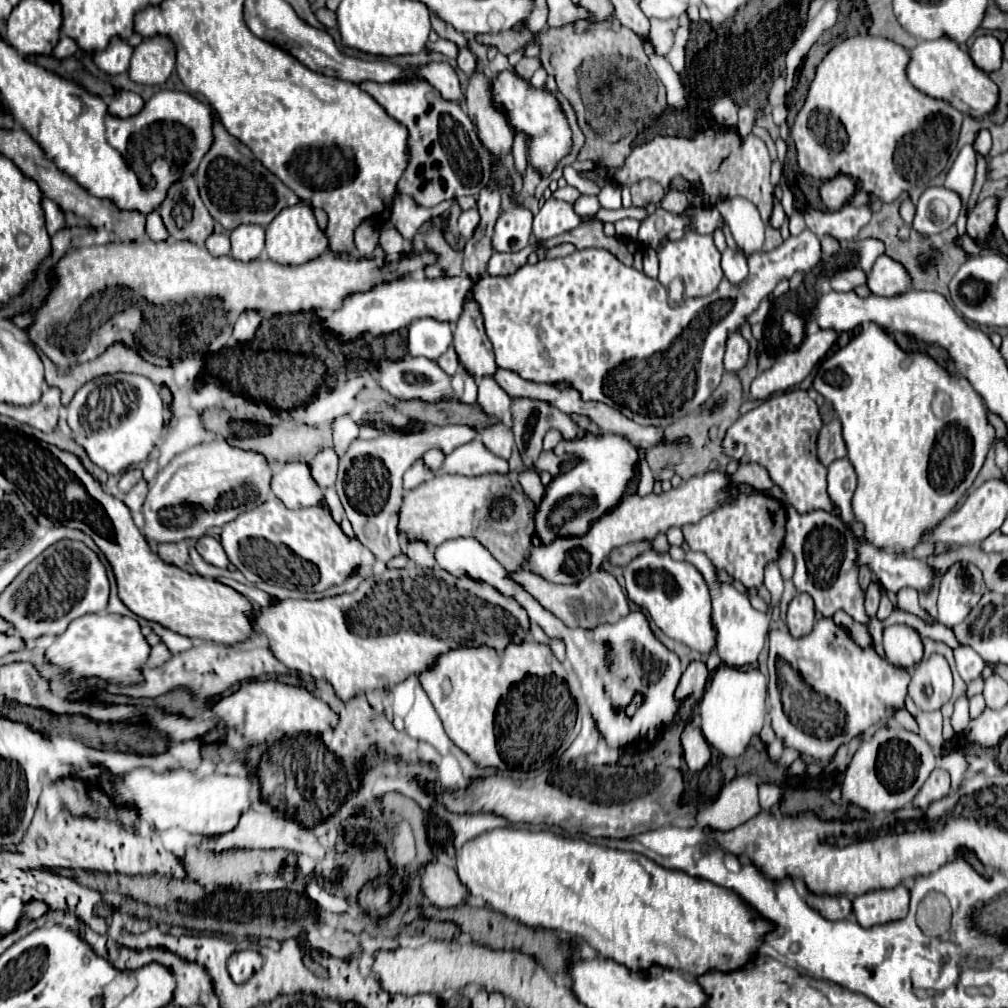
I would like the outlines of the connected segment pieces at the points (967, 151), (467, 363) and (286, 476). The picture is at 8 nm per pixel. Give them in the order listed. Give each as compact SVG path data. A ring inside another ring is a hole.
M965 145L955 163L951 165L947 179L945 179L945 187L955 191L962 201L962 209L956 221L958 233L962 236L966 233L967 223L967 206L971 191L973 191L973 181L975 181L975 149L973 145Z
M469 297L465 311L453 331L453 347L459 355L461 367L471 377L493 377L497 373L497 363L493 357L491 343L483 329L483 317L477 303Z
M287 463L277 469L271 489L289 509L313 507L323 501L323 489L317 487L317 481L309 475L307 463Z

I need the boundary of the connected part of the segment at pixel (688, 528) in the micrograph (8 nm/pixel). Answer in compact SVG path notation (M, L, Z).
M749 485L737 487L741 489L741 495L735 503L725 503L699 523L685 525L681 529L691 551L703 551L717 571L725 569L733 579L751 589L763 583L765 565L779 557L785 537L785 507L777 499L753 495Z

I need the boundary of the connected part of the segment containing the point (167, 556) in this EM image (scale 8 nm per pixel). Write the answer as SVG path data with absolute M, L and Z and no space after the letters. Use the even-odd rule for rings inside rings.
M181 541L181 543L161 543L159 545L159 557L169 563L169 565L175 565L175 567L185 567L187 561L189 561L189 549L187 549L187 543Z

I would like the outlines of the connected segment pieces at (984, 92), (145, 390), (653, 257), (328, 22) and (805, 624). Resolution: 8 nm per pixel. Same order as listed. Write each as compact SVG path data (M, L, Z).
M933 39L933 41L919 41L911 53L909 53L909 65L907 65L907 77L909 81L923 91L929 97L945 99L955 109L969 113L977 119L993 111L999 99L997 85L989 79L987 73L975 67L969 53L963 51L953 39Z
M131 373L97 377L85 383L67 405L67 423L89 459L109 475L117 475L145 461L163 433L165 419L159 387L151 379Z
M647 249L645 257L643 257L643 273L649 277L657 277L657 269L659 269L657 253L653 249Z
M323 7L323 9L319 9L315 15L317 15L317 19L319 19L327 29L337 27L337 13L335 13L335 11L329 11L327 7Z
M799 593L795 595L795 599L789 603L789 611L787 611L787 625L793 637L805 637L809 635L809 631L813 629L815 623L815 607L813 607L813 599L809 599L809 595Z

